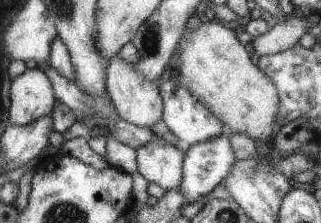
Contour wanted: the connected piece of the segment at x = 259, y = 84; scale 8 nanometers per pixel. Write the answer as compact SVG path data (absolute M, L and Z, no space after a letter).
M216 19L210 22L203 20L192 32L186 28L176 46L176 50L179 50L179 68L175 74L179 76L179 85L185 85L199 103L205 106L217 120L225 124L227 132L244 134L257 148L263 148L278 132L275 122L278 92L269 78L259 70L255 58L245 51L243 41L234 31L217 23Z

